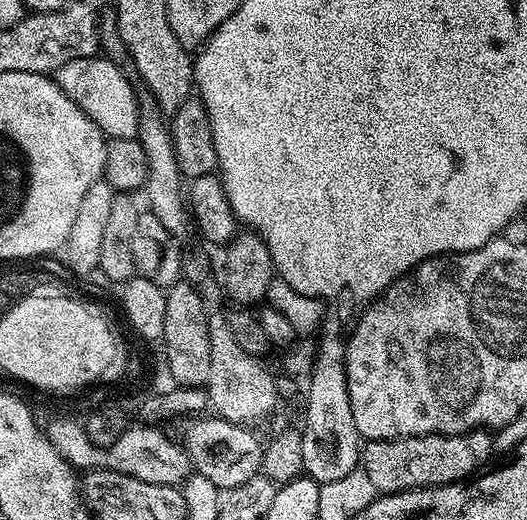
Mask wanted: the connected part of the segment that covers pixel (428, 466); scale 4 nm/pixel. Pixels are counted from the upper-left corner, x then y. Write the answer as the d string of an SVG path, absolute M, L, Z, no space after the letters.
M484 428L457 435L426 433L420 437L367 441L361 449L361 467L373 482L376 494L382 495L466 481L488 464L486 461L490 459L491 453L493 437Z

